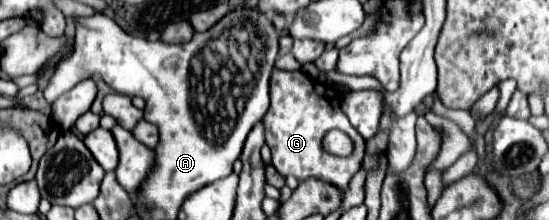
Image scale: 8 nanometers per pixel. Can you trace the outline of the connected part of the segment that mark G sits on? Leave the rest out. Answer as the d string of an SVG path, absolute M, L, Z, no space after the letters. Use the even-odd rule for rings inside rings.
M273 69L271 73L271 107L263 117L265 143L273 153L275 169L287 177L295 175L299 181L307 177L319 177L347 191L351 177L357 173L365 155L365 139L351 127L347 115L339 109L341 97L339 91L327 87L315 79L309 79L303 71L281 71ZM329 129L339 129L347 133L353 141L353 152L348 157L337 157L325 151L323 137Z

